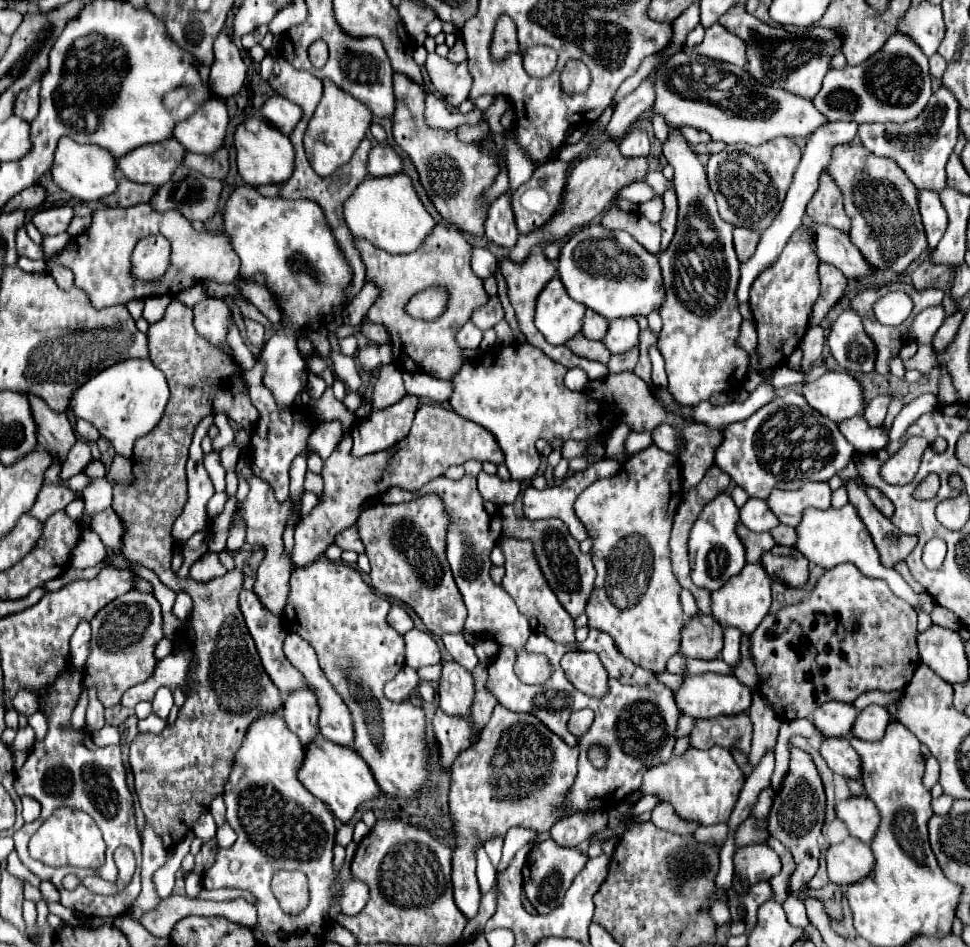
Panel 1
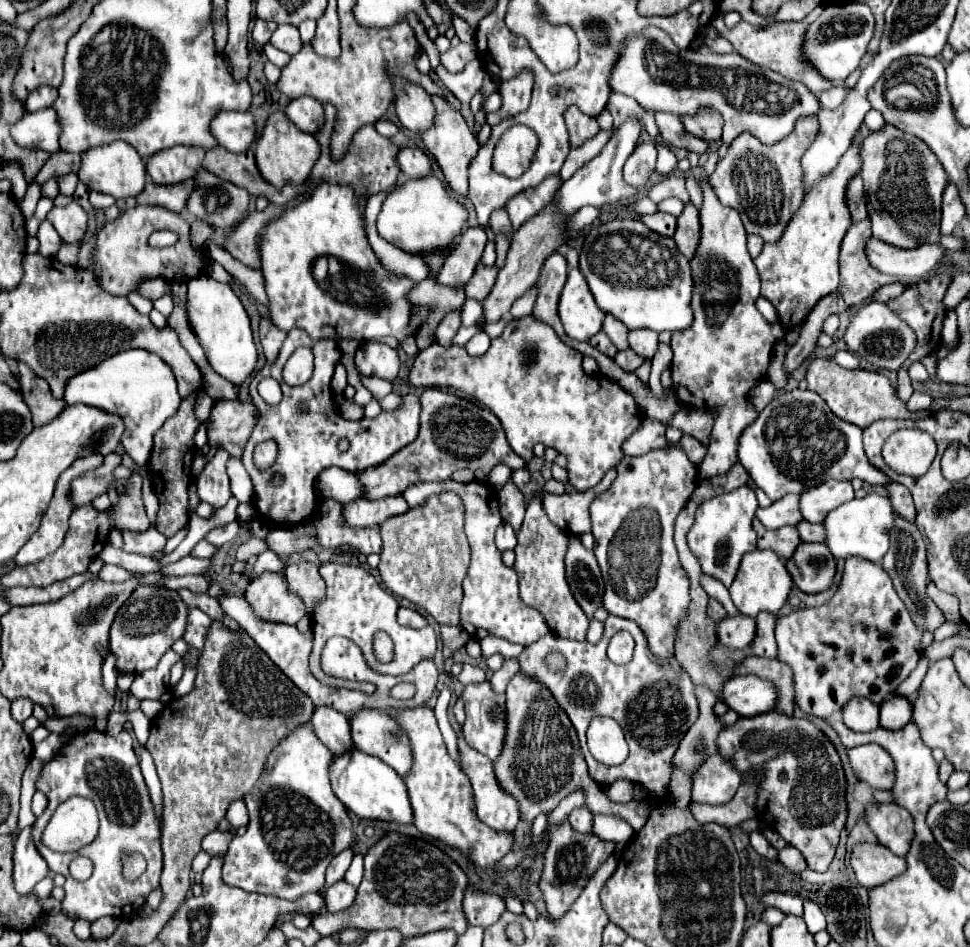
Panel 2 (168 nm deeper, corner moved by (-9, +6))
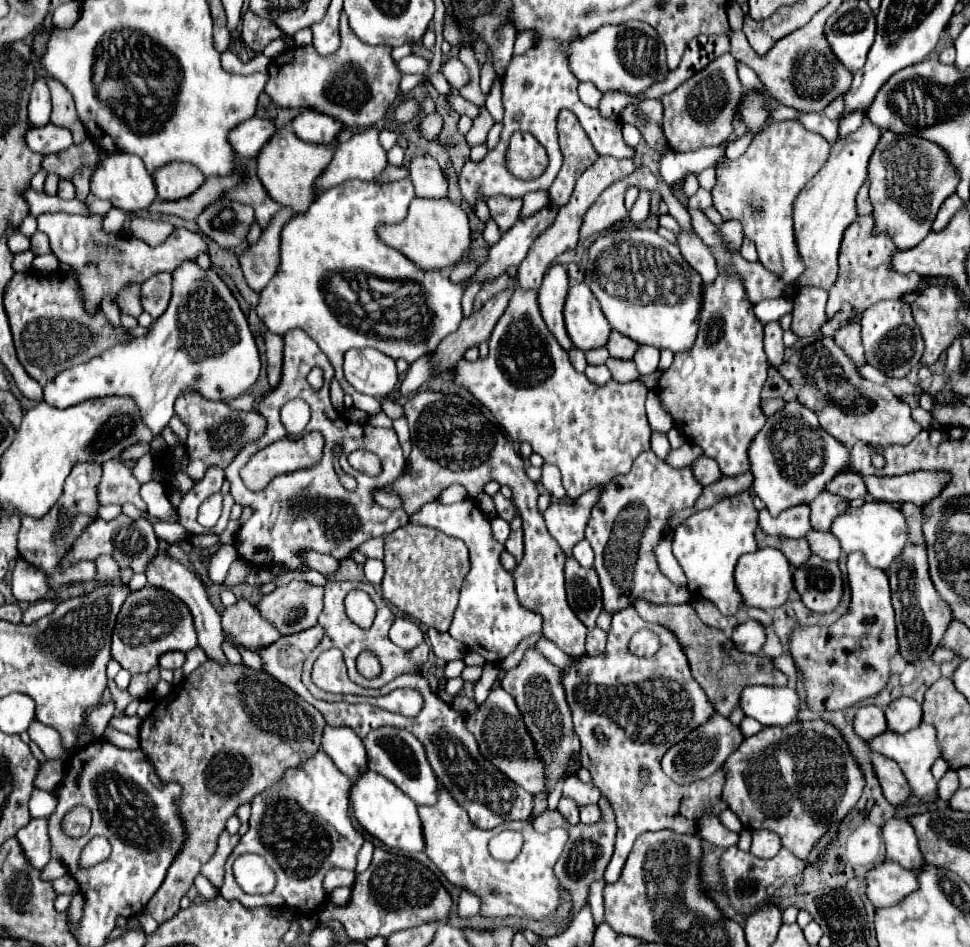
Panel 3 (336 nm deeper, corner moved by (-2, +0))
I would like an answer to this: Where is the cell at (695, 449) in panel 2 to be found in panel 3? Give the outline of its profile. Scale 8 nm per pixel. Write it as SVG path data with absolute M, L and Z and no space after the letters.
M709 457L697 459L691 469L693 469L693 473L695 473L695 477L697 477L697 481L699 481L701 485L711 485L713 481L719 481L719 479L723 477L721 471L719 471L717 461L713 461L713 459L709 459Z

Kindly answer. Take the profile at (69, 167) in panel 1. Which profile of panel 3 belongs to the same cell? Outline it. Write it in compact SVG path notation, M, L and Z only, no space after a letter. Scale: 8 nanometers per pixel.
M111 153L101 167L95 169L91 177L91 193L99 199L107 199L113 203L113 207L125 209L125 211L145 211L149 205L157 199L155 181L145 169L143 161L137 155L125 155L125 153Z

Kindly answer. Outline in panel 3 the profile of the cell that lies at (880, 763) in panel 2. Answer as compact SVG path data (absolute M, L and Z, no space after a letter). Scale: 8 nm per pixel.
M879 753L871 755L877 779L883 787L883 795L887 797L889 803L893 805L903 805L907 799L913 797L913 793L909 793L909 783L905 781L905 775L901 773L899 765L893 759L887 759Z

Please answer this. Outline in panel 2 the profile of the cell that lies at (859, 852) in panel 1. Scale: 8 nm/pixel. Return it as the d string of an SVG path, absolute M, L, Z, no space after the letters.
M856 843L850 853L850 865L862 887L882 885L906 869L906 861L880 843Z

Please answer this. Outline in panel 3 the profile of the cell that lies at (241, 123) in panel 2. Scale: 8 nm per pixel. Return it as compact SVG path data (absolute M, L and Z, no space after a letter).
M253 117L253 119L237 125L229 133L229 141L231 141L235 153L247 161L247 159L255 159L259 155L259 151L275 135L275 131L277 131L277 127L273 121Z

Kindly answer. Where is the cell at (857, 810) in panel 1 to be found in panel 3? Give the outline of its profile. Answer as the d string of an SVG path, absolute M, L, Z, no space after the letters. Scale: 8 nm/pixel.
M893 817L883 827L883 839L887 847L887 857L899 863L909 871L919 871L925 865L925 859L919 851L917 837L907 819Z

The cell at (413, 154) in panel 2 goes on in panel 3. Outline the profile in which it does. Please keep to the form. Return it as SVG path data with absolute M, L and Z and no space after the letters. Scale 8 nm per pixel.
M415 157L409 161L411 181L415 185L417 197L443 199L447 197L447 179L433 157Z

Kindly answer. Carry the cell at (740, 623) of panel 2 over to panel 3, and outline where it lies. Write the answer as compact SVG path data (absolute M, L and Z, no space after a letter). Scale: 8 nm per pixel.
M745 619L733 631L733 643L737 645L737 649L745 653L759 653L765 645L765 639L767 639L767 629L755 619Z

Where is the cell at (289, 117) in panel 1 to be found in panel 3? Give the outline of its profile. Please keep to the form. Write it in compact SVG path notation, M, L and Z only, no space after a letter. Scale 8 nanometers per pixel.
M303 111L293 119L291 127L303 141L331 145L337 139L337 133L341 133L345 125L319 111Z

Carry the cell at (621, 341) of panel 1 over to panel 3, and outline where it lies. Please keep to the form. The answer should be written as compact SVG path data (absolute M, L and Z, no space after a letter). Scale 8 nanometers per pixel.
M639 345L633 361L637 363L637 369L641 375L651 375L657 371L657 365L659 365L659 349L653 349L649 345Z

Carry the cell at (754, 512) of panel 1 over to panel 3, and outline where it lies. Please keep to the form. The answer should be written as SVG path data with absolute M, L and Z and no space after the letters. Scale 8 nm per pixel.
M795 505L785 509L781 515L771 517L767 509L759 511L759 527L767 535L783 535L783 537L805 537L811 529L809 525L809 505Z

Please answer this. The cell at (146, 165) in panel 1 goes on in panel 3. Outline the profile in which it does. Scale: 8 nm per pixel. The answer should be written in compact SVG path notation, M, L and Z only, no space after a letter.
M169 163L153 173L161 201L179 201L193 195L205 181L203 173L189 163Z

